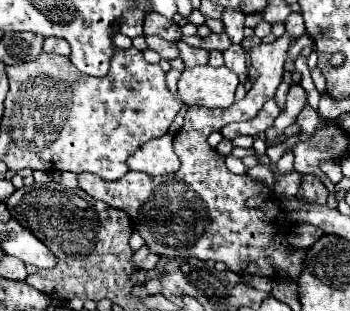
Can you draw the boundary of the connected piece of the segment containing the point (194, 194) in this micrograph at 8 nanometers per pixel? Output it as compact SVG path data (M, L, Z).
M284 33L274 43L260 43L250 49L256 81L246 91L246 97L234 101L226 109L188 107L184 125L174 139L174 153L180 157L180 169L166 177L150 177L146 173L128 171L122 179L104 181L92 173L80 173L78 185L92 199L104 201L110 207L122 209L134 223L134 229L146 241L146 247L156 255L166 257L198 257L202 261L224 261L230 271L238 275L264 275L264 277L290 277L300 275L304 251L290 253L286 237L292 223L280 211L278 203L270 203L270 213L246 207L246 199L260 193L260 185L248 175L234 175L226 169L224 157L216 153L206 141L212 131L222 129L232 121L252 119L262 105L276 95L282 83L286 51L292 37Z

